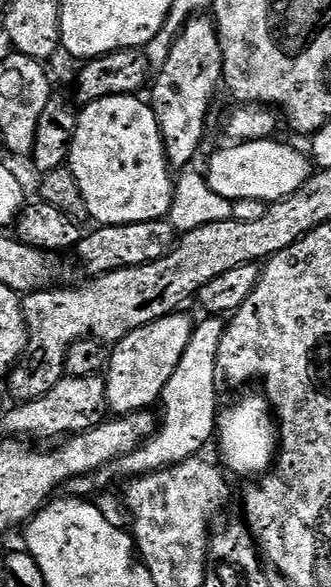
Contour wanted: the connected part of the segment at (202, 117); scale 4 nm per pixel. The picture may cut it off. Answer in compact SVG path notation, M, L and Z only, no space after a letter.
M197 16L181 31L173 51L169 51L169 59L165 59L165 63L154 74L149 89L149 104L157 115L167 152L167 164L172 170L186 170L190 166L187 164L198 155L203 136L207 133L206 117L211 109L211 100L222 85L223 52L219 33L210 16Z

